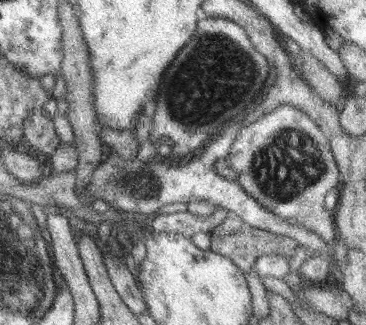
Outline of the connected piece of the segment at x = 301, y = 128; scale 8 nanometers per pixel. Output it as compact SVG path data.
M291 104L278 106L255 121L246 123L244 127L241 126L230 152L223 157L229 168L238 174L236 181L239 185L266 210L284 220L296 220L297 224L312 230L331 246L336 242L338 235L333 221L334 212L328 211L324 204L326 193L340 184L340 171L331 154L328 138L308 114Z

